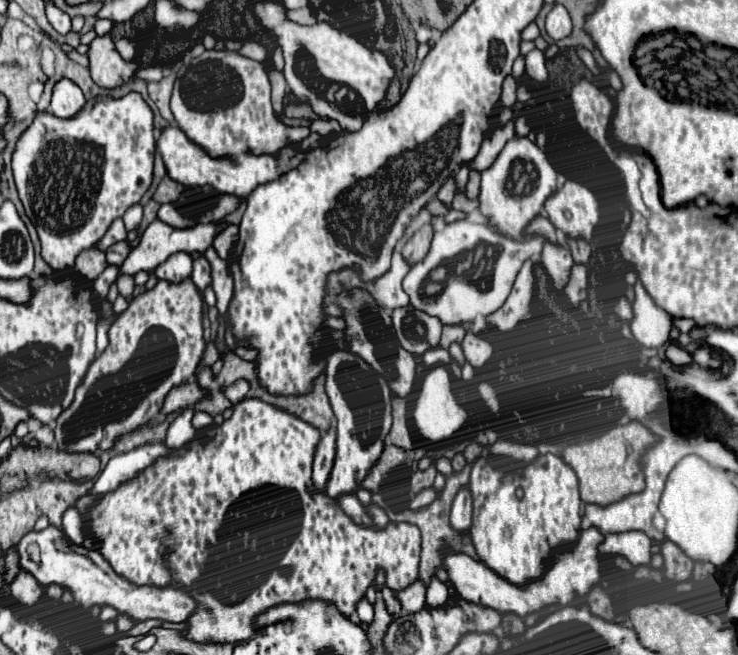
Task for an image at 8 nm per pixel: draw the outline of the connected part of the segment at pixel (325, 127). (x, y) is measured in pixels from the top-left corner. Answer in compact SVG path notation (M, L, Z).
M315 119L311 125L309 125L311 131L323 135L323 137L329 137L329 135L337 135L341 133L341 127L337 121L329 121L329 119Z

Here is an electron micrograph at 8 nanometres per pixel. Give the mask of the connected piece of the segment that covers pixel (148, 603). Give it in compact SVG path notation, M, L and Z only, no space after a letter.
M47 527L45 531L31 531L27 533L19 545L17 551L21 555L21 567L29 571L41 585L63 585L73 593L73 599L79 607L91 609L93 605L111 605L119 613L127 613L135 621L145 621L145 619L161 619L161 621L175 621L181 623L185 621L193 609L195 601L181 589L177 587L137 587L117 575L113 567L105 561L105 557L99 551L89 551L83 545L71 543L65 533L57 527Z

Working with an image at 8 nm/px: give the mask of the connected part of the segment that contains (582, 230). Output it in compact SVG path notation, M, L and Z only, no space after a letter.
M567 179L547 201L545 211L549 221L569 237L591 239L595 225L599 223L599 201L581 183Z

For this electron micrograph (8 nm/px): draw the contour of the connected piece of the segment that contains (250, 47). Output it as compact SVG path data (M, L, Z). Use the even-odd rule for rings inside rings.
M247 41L239 51L241 51L245 57L255 59L255 61L265 61L265 59L267 59L267 47L263 47L263 45L257 43L257 41Z

